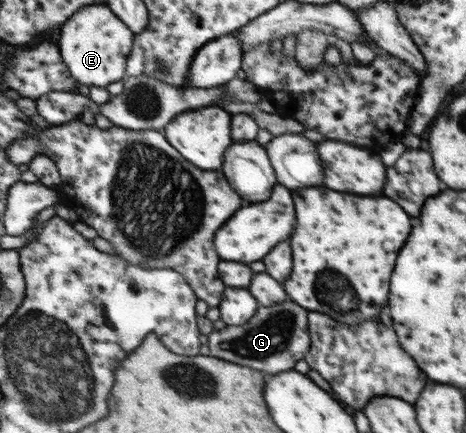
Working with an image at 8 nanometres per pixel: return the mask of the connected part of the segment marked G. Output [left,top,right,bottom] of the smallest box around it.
[208,299,312,374]

